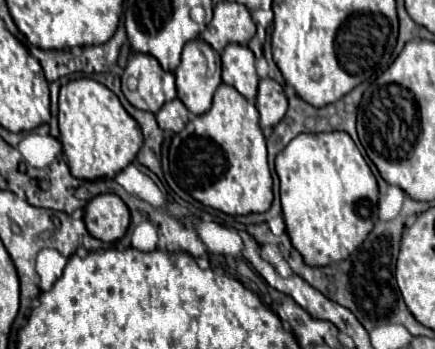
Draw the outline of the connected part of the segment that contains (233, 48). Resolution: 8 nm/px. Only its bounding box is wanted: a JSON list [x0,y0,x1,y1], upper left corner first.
[223,43,259,103]

